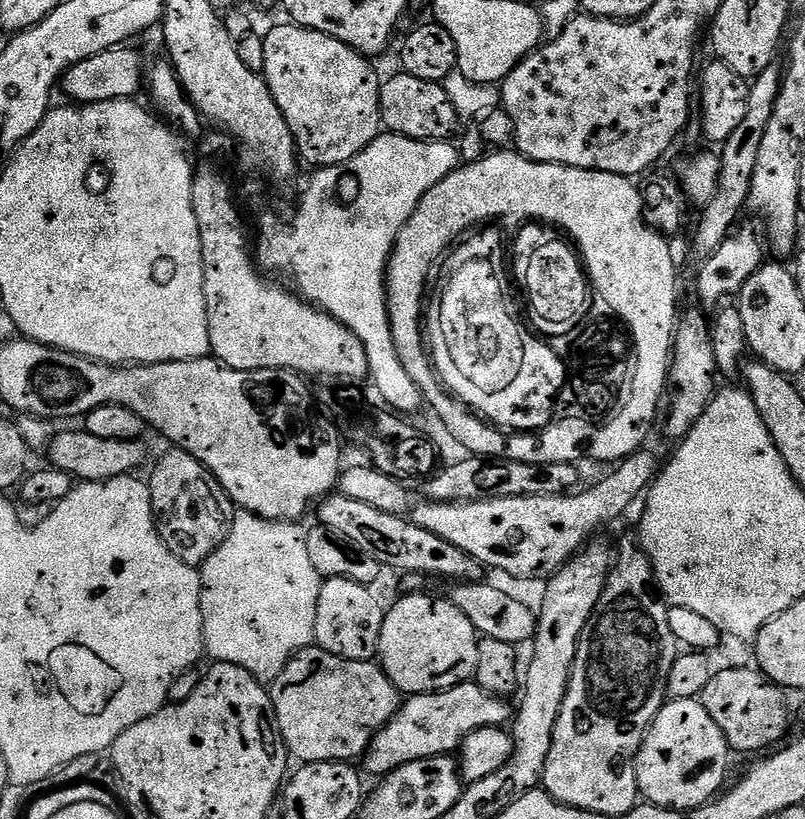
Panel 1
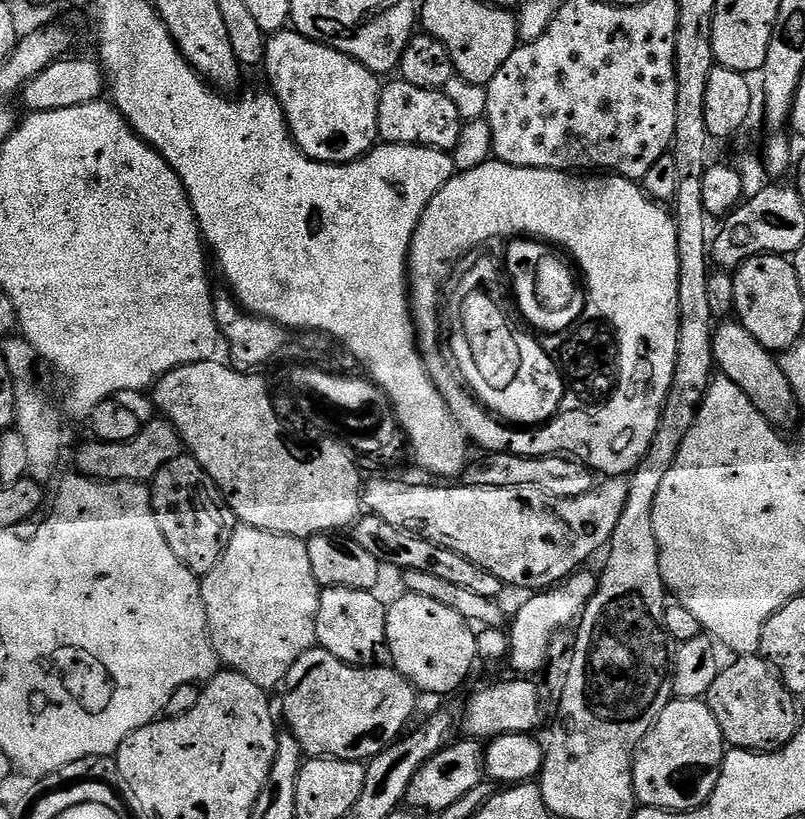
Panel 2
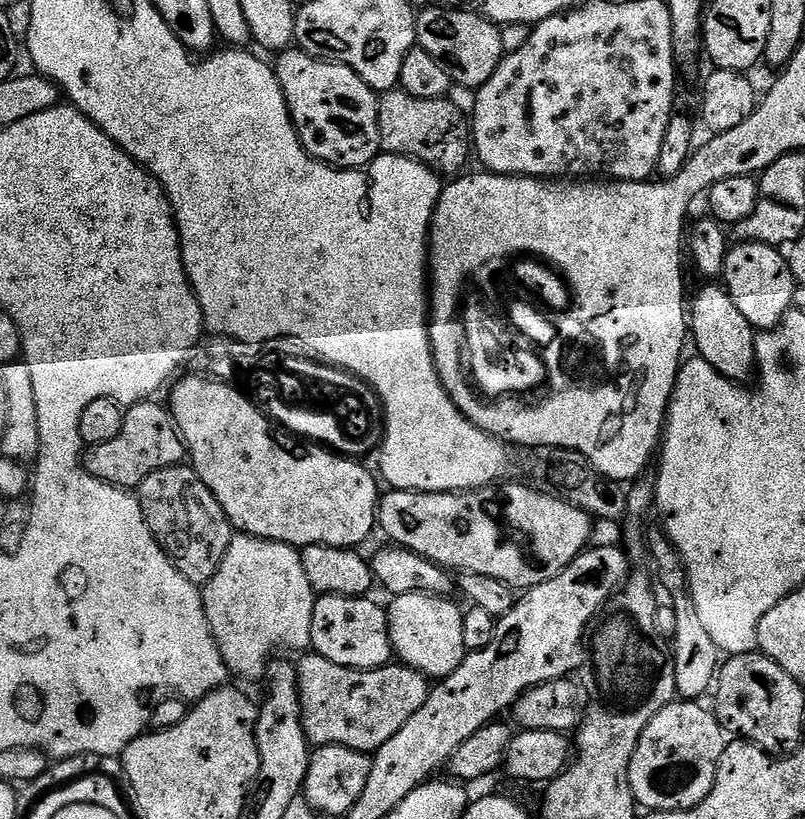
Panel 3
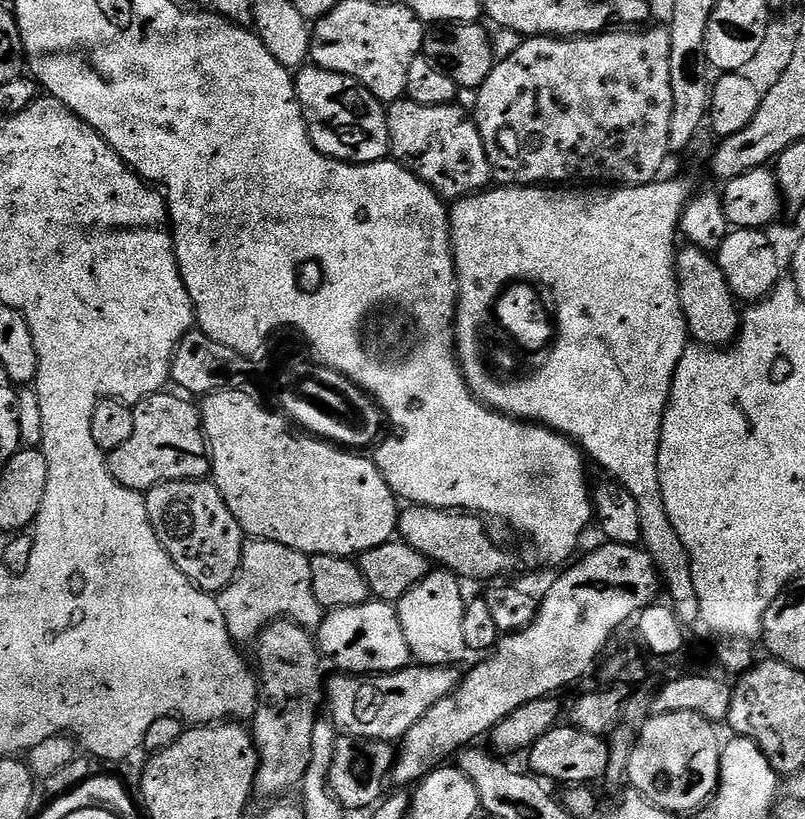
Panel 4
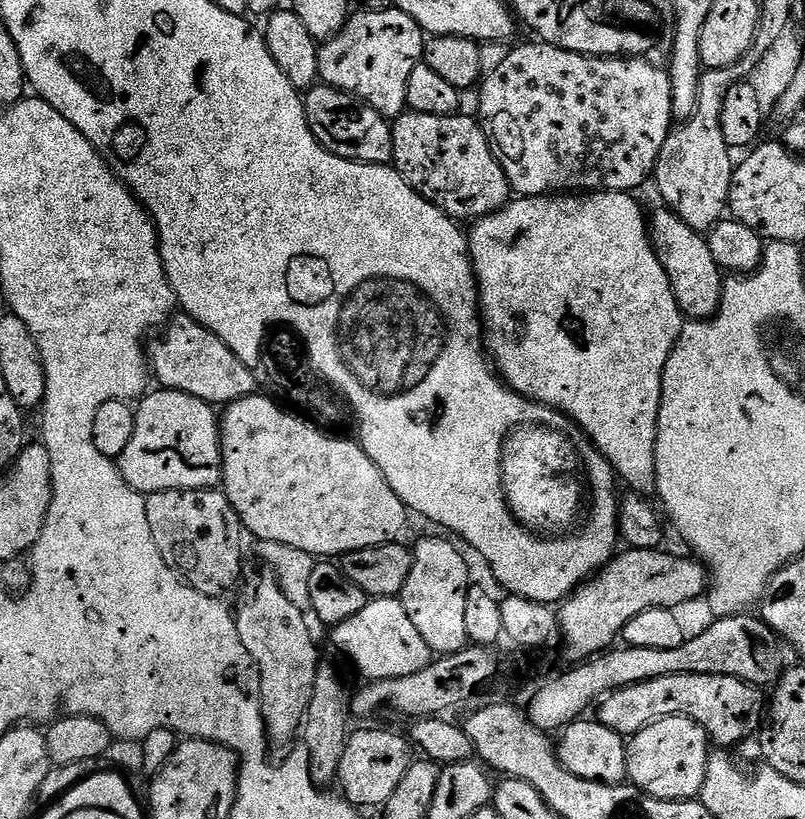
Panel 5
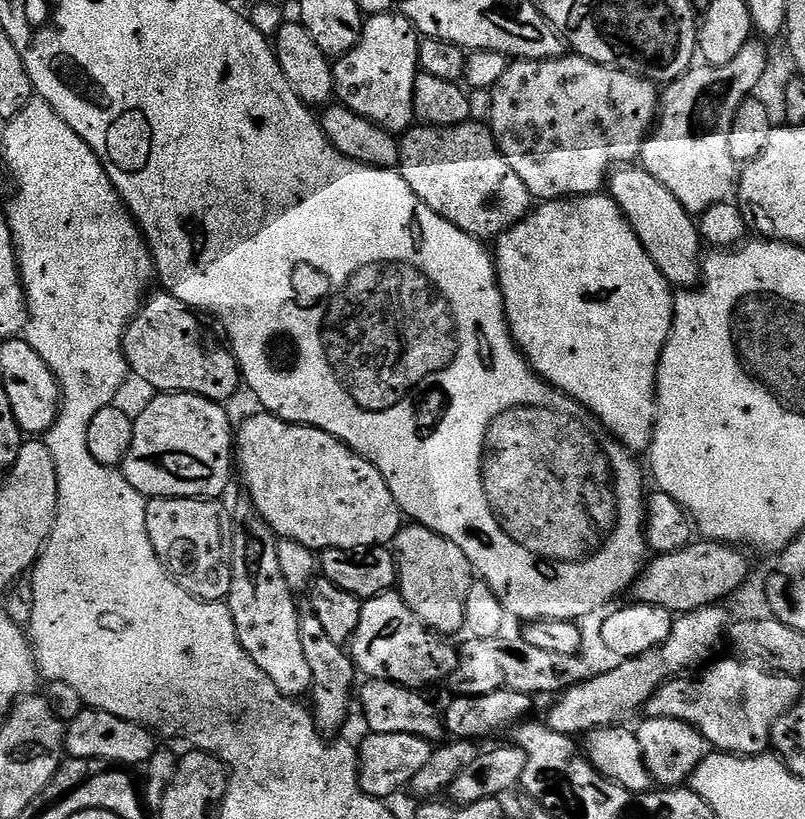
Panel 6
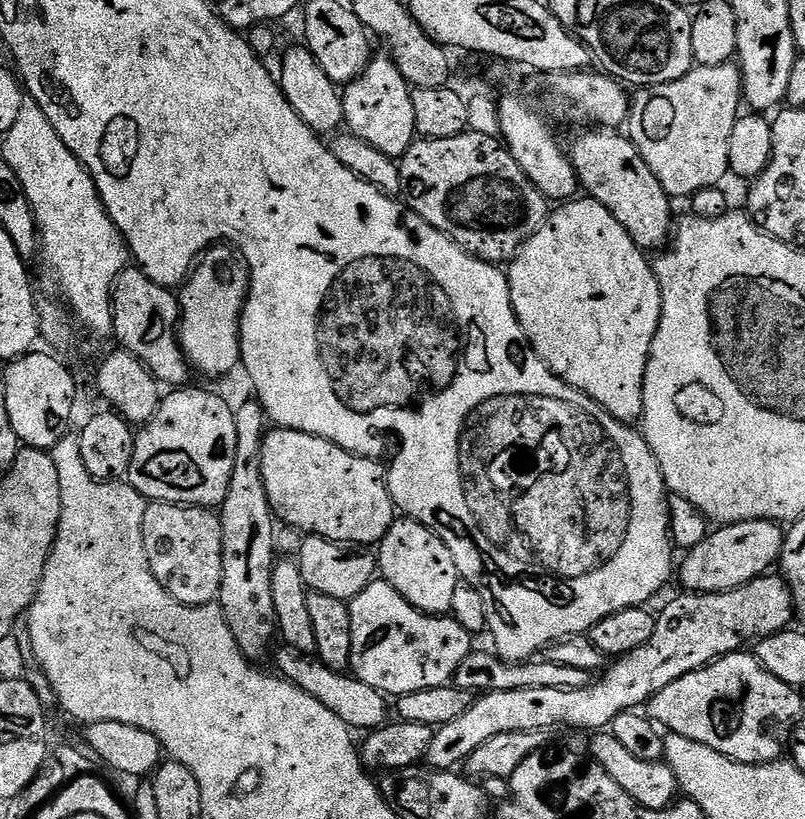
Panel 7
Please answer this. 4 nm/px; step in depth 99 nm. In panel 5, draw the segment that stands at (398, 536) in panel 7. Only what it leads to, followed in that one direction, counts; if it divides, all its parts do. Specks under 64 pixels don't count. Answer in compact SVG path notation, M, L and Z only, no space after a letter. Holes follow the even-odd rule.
M428 536L417 542L416 548L411 549L410 578L406 578L406 586L398 597L406 614L410 614L410 622L414 622L418 634L422 634L422 642L426 642L434 654L460 652L470 644L466 634L466 598L470 591L468 564L451 544L453 541L448 540Z

